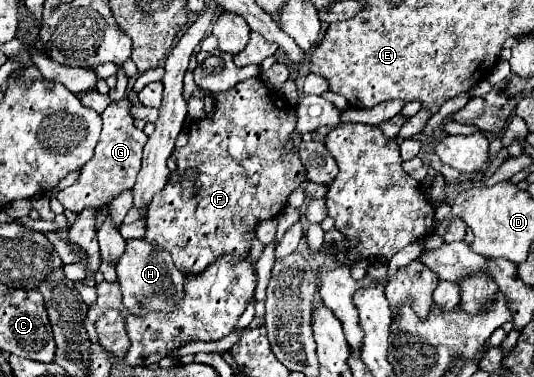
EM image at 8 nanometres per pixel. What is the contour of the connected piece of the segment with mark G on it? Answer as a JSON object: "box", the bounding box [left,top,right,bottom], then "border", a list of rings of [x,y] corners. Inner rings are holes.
{"box":[57,97,147,213],"border":[[[123,97],[119,101],[111,101],[109,107],[101,113],[103,131],[101,131],[99,143],[95,147],[95,155],[79,171],[79,179],[73,185],[69,185],[67,189],[57,193],[57,199],[61,201],[61,205],[67,211],[73,211],[73,213],[81,213],[83,209],[97,211],[103,205],[109,205],[123,191],[133,189],[135,177],[141,167],[141,155],[143,155],[143,145],[147,143],[147,135],[133,125],[131,107],[133,107],[133,103],[127,97]]]}

